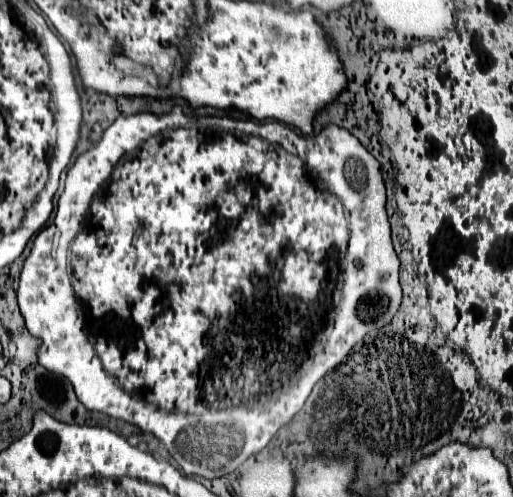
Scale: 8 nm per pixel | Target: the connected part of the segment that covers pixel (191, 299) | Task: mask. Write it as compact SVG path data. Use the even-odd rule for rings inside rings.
M173 106L173 110L165 112L165 114L139 112L139 114L131 114L131 116L119 116L103 132L101 142L97 146L93 146L91 150L87 150L85 154L81 154L75 160L75 164L69 168L67 180L65 180L65 190L59 196L55 220L51 226L43 228L39 232L39 236L35 238L35 244L31 248L31 254L25 260L25 266L23 266L21 278L19 278L17 298L19 298L19 308L25 318L27 330L35 338L41 340L39 354L37 354L39 364L45 366L49 372L65 376L71 382L77 398L85 404L87 410L95 410L95 412L103 412L113 418L121 418L125 422L137 424L141 430L151 432L167 446L169 454L177 460L177 464L183 468L185 474L197 474L203 478L219 478L219 476L231 474L249 456L263 450L281 426L285 426L293 420L293 416L301 410L307 396L311 394L315 382L319 378L323 378L329 370L333 370L351 352L353 344L357 344L369 332L387 326L401 308L403 292L401 292L401 284L399 284L399 258L397 258L393 244L391 244L391 226L389 226L387 212L385 212L385 182L383 182L383 174L381 174L381 164L375 160L375 156L371 152L367 152L367 148L347 128L341 128L337 124L327 124L319 134L305 136L305 140L303 140L301 134L297 134L293 128L279 124L279 122L261 124L251 118L235 118L229 115L201 117L185 114L181 110L181 106ZM194 119L199 126L186 126L186 120L191 120L193 123ZM259 136L282 147L287 152L281 152L281 148L273 148L273 144L265 144L265 140L261 140ZM345 210L349 212L349 236L345 236L345 226L347 226L345 224ZM293 220L295 220L295 246L293 246L293 236L291 236L291 228L289 228ZM307 230L311 236L311 258L295 258L293 286L279 284L283 260L279 260L279 264L277 264L277 252L281 256L285 256L285 250L297 248L299 256L305 254L299 250L307 248L307 246L303 246L303 244L307 244ZM73 292L87 306L87 310L83 314L79 314L77 298L73 296ZM227 312L229 312L229 320L231 320L229 322L229 348L227 348Z

